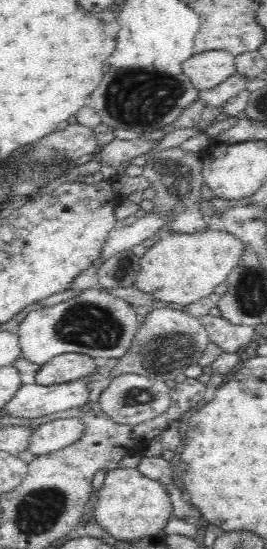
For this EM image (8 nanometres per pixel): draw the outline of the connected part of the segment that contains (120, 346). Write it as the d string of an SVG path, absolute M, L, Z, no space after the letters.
M90 288L83 291L81 295L69 299L69 301L30 311L19 325L18 335L21 357L41 366L62 353L83 353L94 358L115 357L119 359L131 347L139 327L137 312L125 299L120 299L108 293L106 289Z

